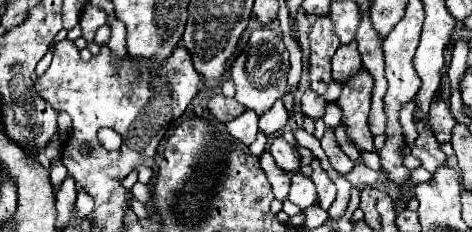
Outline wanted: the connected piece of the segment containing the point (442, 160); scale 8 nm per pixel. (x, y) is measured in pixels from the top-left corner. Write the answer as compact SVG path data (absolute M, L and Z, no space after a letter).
M416 121L416 129L420 135L418 135L416 145L412 147L412 155L416 155L422 161L424 169L434 173L438 167L446 165L446 155L440 149L440 143L434 139L430 129L422 121Z

